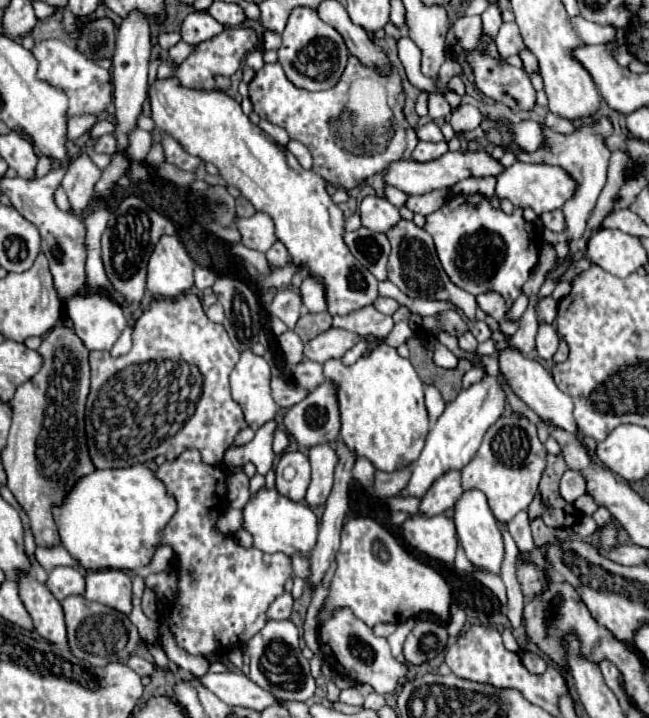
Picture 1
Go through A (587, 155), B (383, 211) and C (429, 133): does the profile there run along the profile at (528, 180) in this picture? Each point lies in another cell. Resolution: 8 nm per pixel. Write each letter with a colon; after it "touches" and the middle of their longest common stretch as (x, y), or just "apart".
A: touches (562, 169)
B: apart
C: apart

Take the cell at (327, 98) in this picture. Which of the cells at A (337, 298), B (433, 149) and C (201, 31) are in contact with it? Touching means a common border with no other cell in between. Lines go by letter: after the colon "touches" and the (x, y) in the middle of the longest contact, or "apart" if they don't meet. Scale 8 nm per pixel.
A: touches (320, 175)
B: touches (413, 149)
C: apart

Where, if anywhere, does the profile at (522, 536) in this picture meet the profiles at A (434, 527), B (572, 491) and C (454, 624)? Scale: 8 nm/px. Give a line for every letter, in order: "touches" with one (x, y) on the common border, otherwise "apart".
A: apart
B: apart
C: apart

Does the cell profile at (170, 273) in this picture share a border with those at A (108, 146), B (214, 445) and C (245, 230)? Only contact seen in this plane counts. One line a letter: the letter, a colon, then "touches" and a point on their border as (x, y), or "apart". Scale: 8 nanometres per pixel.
A: apart
B: touches (173, 297)
C: apart

